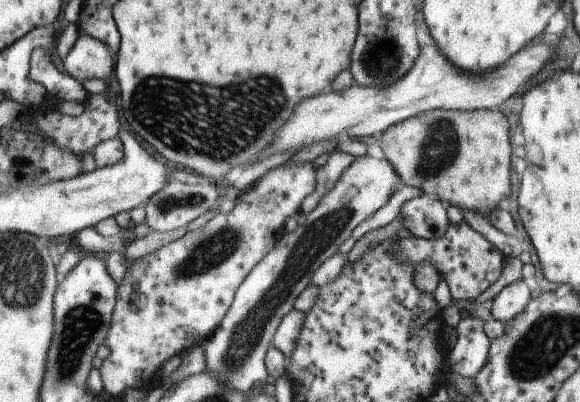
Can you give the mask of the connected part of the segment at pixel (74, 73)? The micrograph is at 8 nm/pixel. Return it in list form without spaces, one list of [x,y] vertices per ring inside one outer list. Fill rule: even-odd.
[[[78,35],[61,61],[66,74],[79,82],[90,78],[107,80],[114,67],[106,44],[89,35]]]

